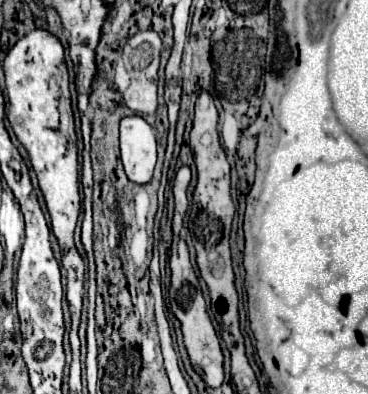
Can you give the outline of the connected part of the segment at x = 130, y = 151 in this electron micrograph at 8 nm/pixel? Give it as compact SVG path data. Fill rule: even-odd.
M121 119L121 159L129 181L151 181L157 161L157 141L145 119Z

